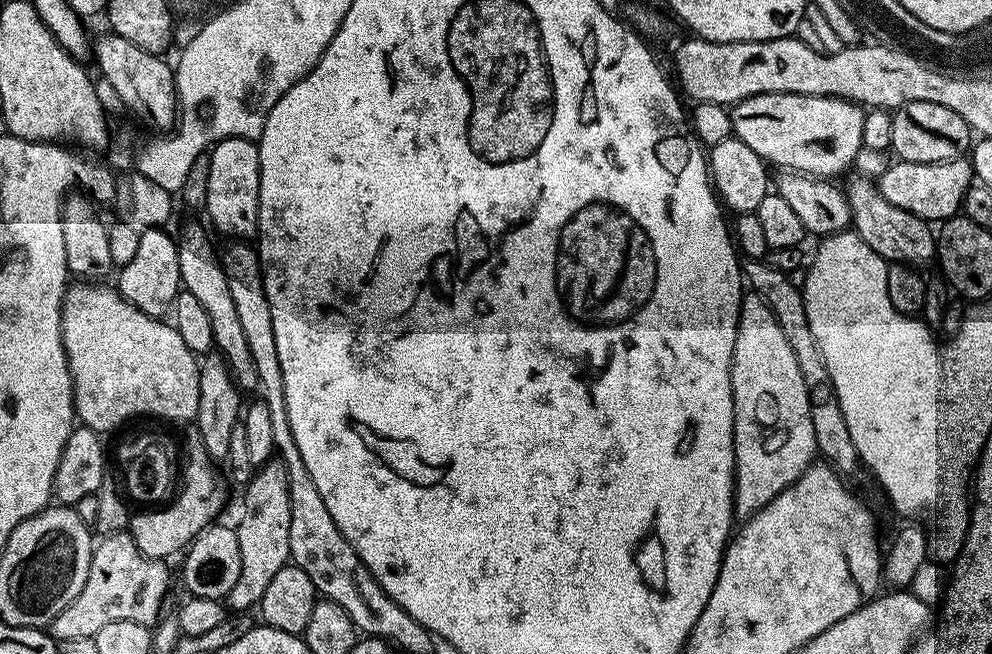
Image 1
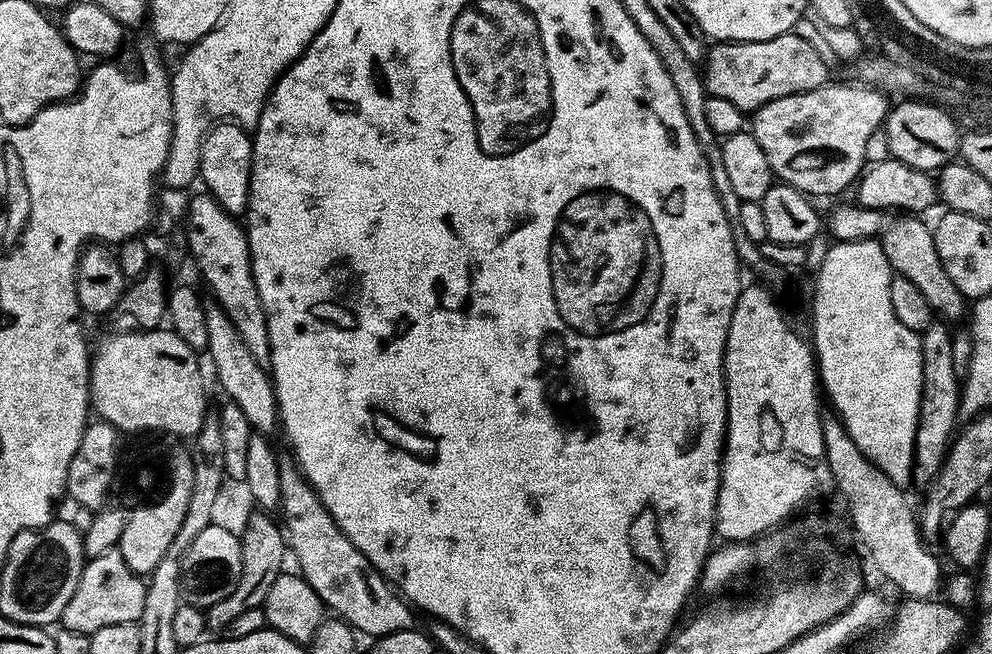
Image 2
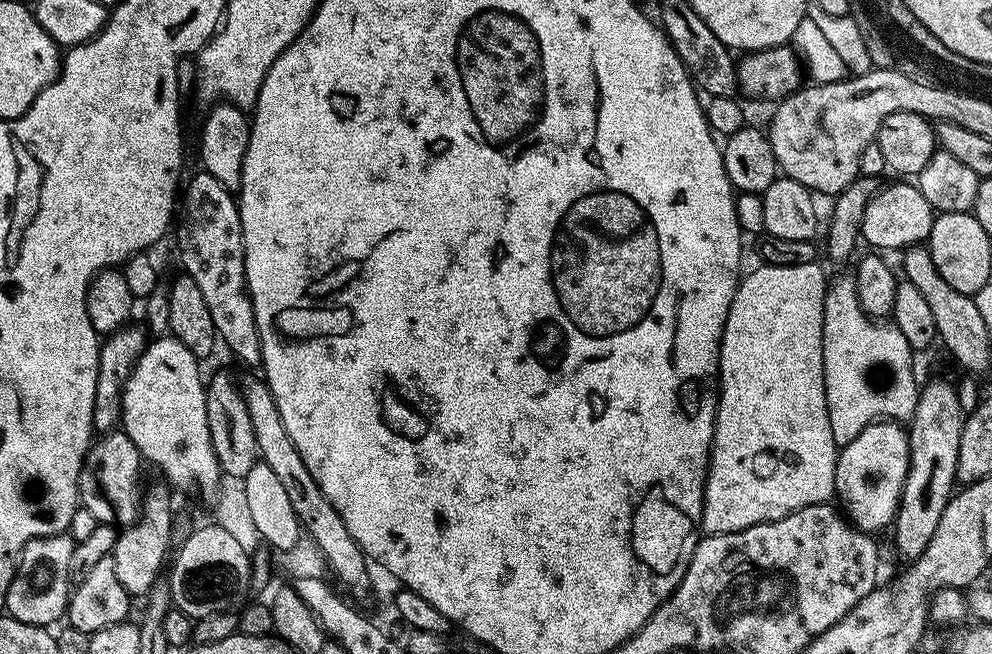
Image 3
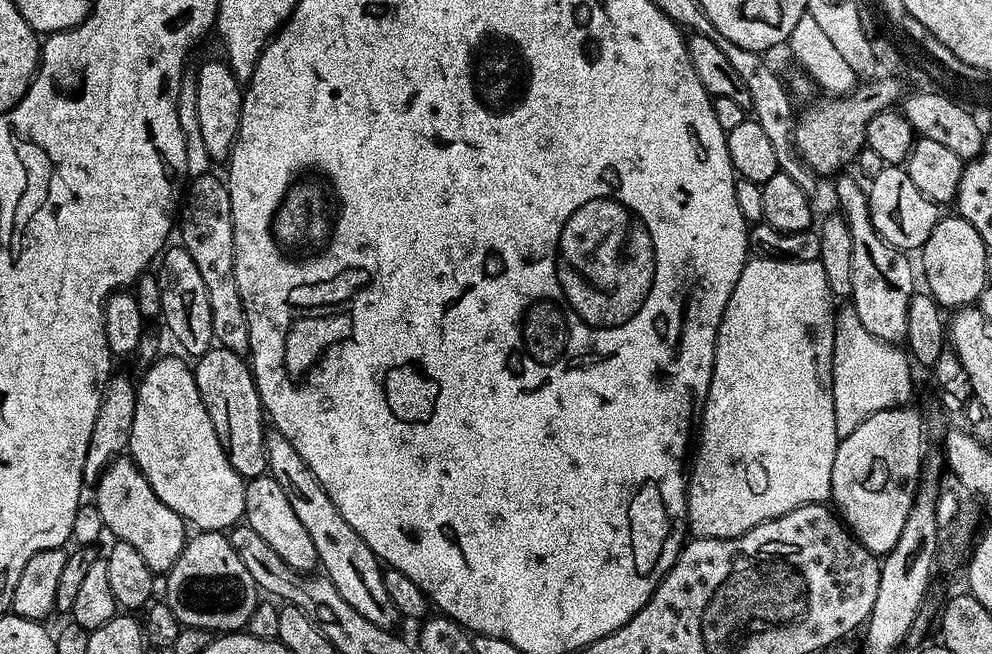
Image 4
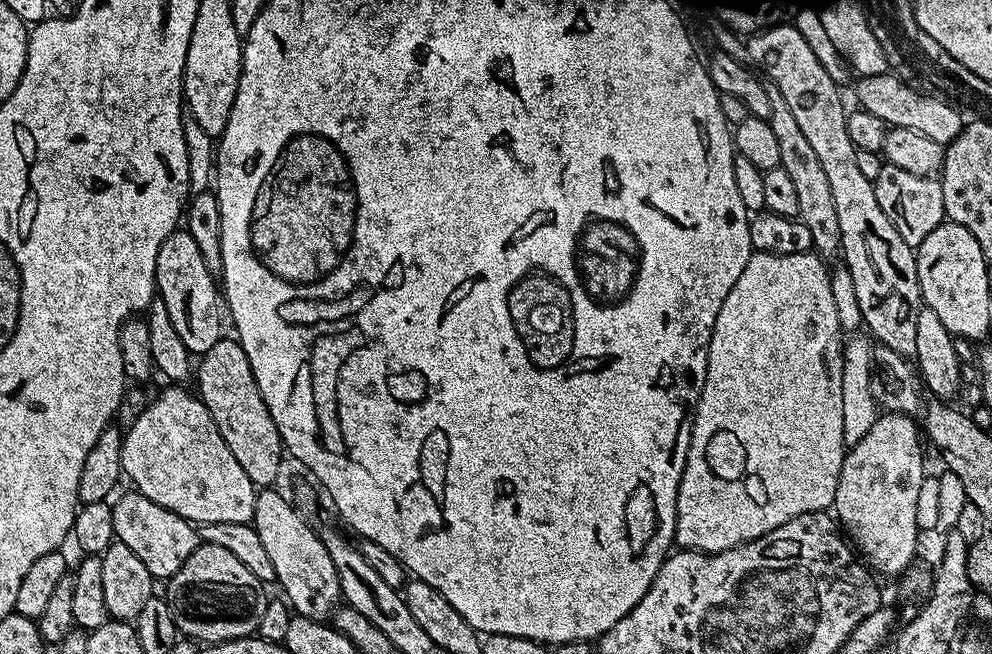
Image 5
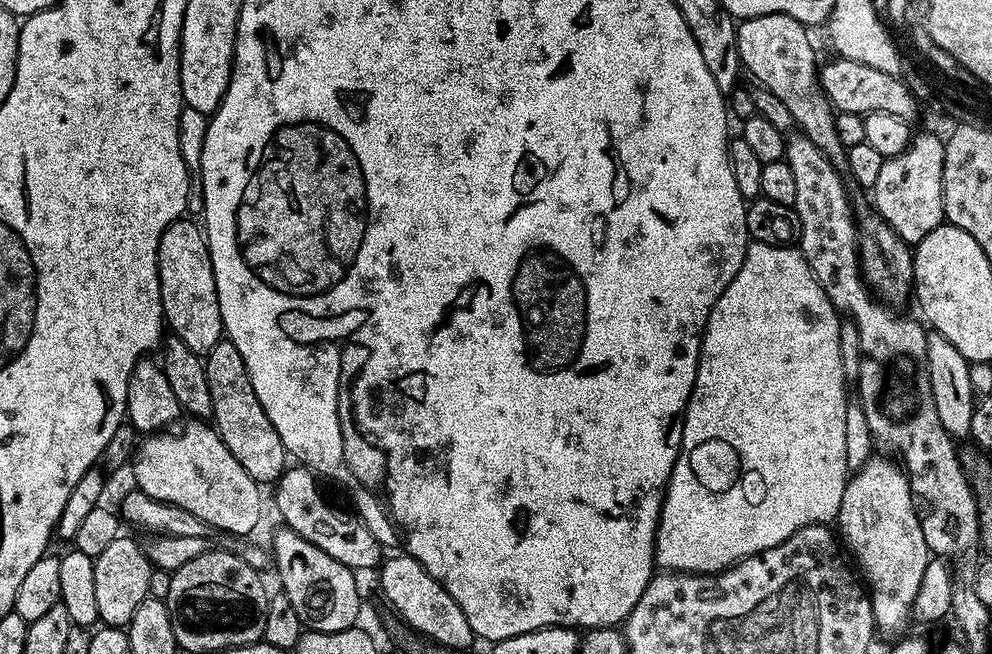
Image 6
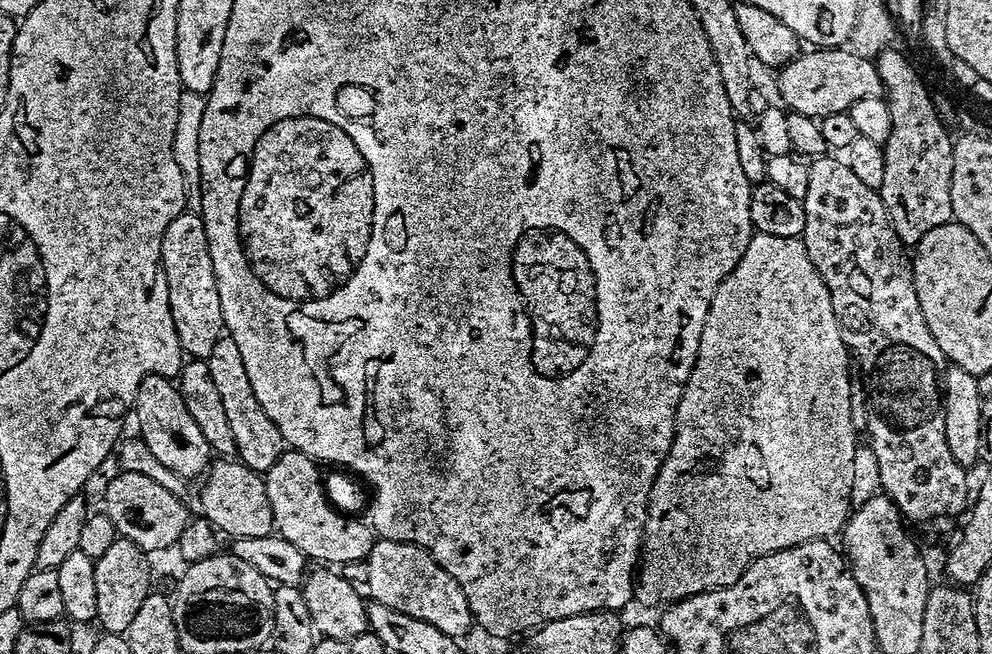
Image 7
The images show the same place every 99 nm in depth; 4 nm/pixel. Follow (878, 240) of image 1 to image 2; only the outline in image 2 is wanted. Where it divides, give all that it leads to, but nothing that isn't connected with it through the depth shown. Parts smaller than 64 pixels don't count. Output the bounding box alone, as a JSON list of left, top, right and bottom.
[879,214,966,322]

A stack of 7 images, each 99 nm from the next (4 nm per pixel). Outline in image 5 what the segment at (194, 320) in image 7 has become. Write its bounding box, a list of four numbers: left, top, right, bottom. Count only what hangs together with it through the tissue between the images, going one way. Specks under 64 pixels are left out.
[156,231,222,354]

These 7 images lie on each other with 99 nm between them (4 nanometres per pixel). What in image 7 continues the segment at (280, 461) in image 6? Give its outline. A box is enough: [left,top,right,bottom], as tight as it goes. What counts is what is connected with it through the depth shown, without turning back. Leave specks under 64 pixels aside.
[207,335,286,473]

